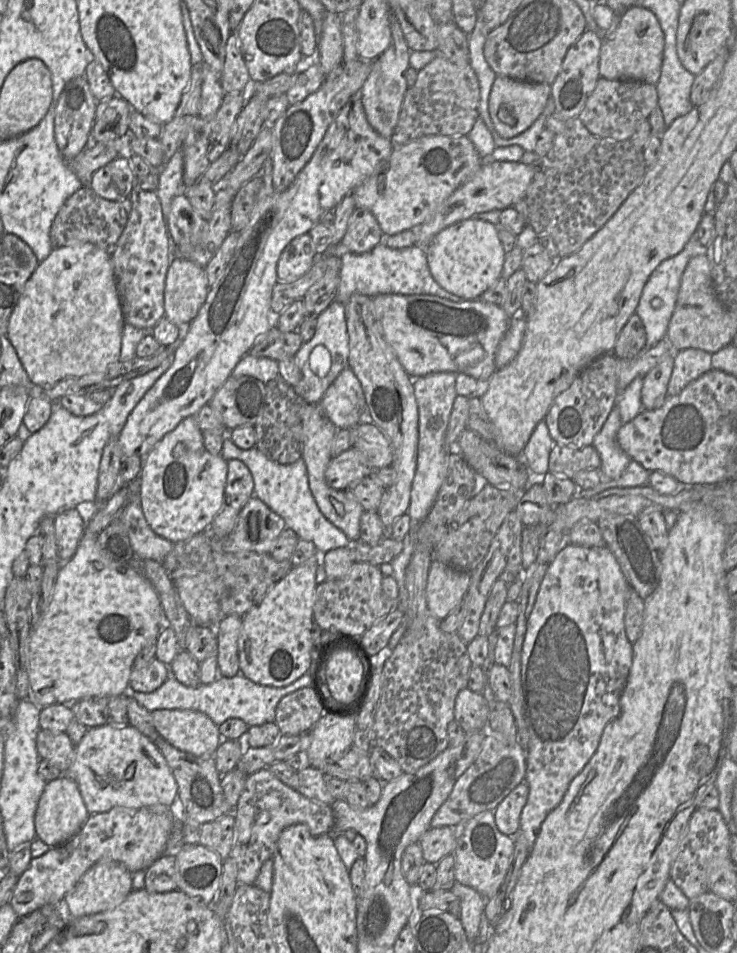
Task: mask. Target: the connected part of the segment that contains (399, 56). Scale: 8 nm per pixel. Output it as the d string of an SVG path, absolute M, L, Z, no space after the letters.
M392 11L389 21L392 33L391 43L383 54L371 63L371 72L360 90L362 104L369 124L385 138L391 138L393 134L408 89L405 72L410 66L409 57L411 52L401 24Z

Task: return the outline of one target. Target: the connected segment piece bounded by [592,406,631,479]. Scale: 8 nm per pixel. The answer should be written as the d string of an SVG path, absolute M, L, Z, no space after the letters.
M614 406L593 439L592 445L601 458L599 471L603 478L619 478L631 460L617 442L617 433L622 425L619 409Z

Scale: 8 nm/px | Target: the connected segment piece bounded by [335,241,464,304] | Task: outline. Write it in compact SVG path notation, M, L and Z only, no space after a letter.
M385 241L371 251L354 254L346 251L341 254L340 282L335 301L342 304L348 302L354 294L363 294L371 298L381 294L398 295L434 295L453 302L464 299L447 292L433 278L429 270L426 248L413 245L407 248L392 249Z

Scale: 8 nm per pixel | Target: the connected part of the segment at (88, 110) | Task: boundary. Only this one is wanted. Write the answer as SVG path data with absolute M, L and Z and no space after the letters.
M84 76L69 81L62 91L56 108L55 140L66 161L86 149L98 102Z

